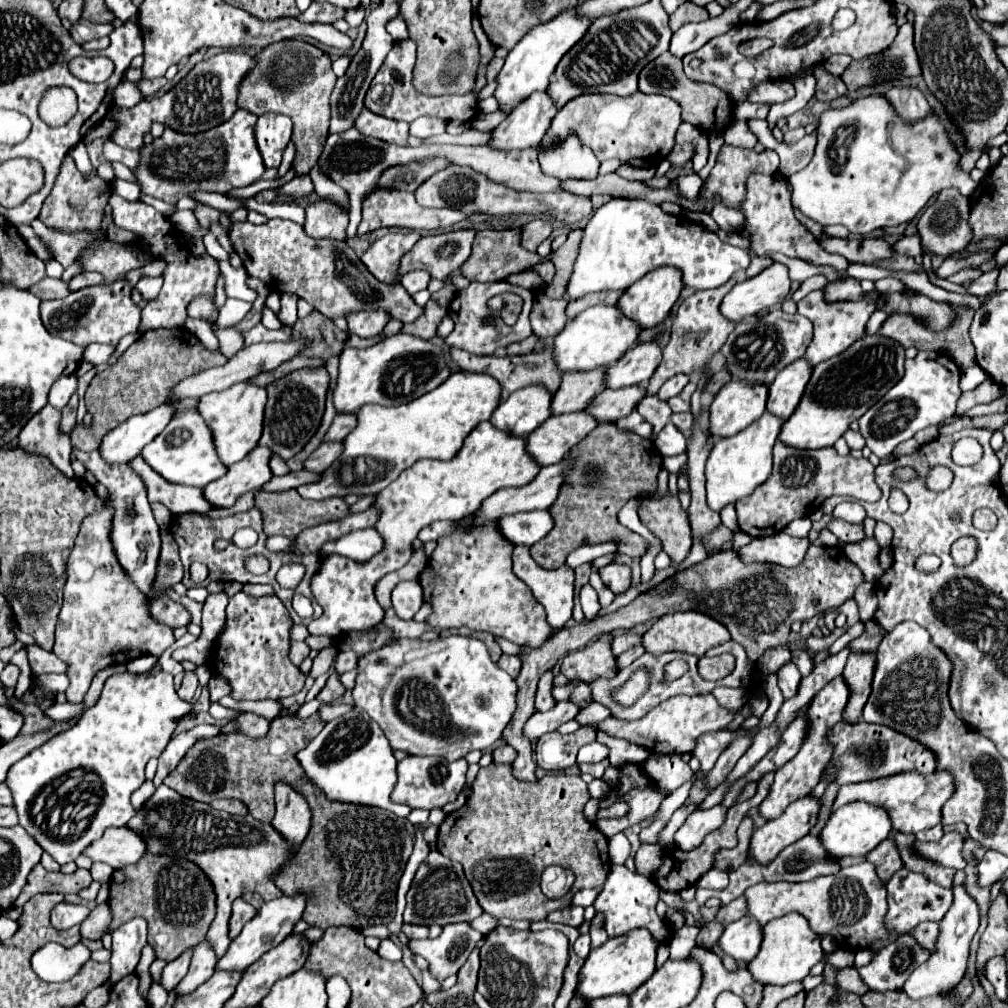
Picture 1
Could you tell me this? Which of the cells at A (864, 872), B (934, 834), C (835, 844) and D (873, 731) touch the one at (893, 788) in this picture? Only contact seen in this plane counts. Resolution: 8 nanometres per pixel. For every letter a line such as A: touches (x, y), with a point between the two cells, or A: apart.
A: apart
B: touches (928, 828)
C: touches (872, 803)
D: touches (888, 775)

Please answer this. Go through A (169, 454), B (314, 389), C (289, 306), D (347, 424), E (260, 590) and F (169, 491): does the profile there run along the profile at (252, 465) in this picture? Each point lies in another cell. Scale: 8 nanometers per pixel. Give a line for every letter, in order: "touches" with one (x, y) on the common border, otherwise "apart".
A: touches (216, 478)
B: touches (266, 447)
C: apart
D: apart
E: apart
F: touches (207, 499)

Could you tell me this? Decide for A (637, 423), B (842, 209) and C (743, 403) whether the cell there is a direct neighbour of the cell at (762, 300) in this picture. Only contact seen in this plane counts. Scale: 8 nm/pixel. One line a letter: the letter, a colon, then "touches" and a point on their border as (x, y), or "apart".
A: apart
B: apart
C: apart

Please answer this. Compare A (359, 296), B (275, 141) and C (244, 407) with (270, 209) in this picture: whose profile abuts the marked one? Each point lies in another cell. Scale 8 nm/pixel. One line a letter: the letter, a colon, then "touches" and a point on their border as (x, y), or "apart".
A: touches (286, 219)
B: apart
C: apart

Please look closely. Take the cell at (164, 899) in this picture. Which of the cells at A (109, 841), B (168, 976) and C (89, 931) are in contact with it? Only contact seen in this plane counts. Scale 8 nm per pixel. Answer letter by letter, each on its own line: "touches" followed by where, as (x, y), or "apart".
A: touches (131, 863)
B: touches (180, 954)
C: touches (111, 914)

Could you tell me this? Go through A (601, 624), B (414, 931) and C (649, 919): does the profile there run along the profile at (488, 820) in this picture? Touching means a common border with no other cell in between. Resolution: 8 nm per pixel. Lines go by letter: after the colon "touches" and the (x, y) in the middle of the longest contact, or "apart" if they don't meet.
A: touches (519, 777)
B: apart
C: touches (605, 875)

